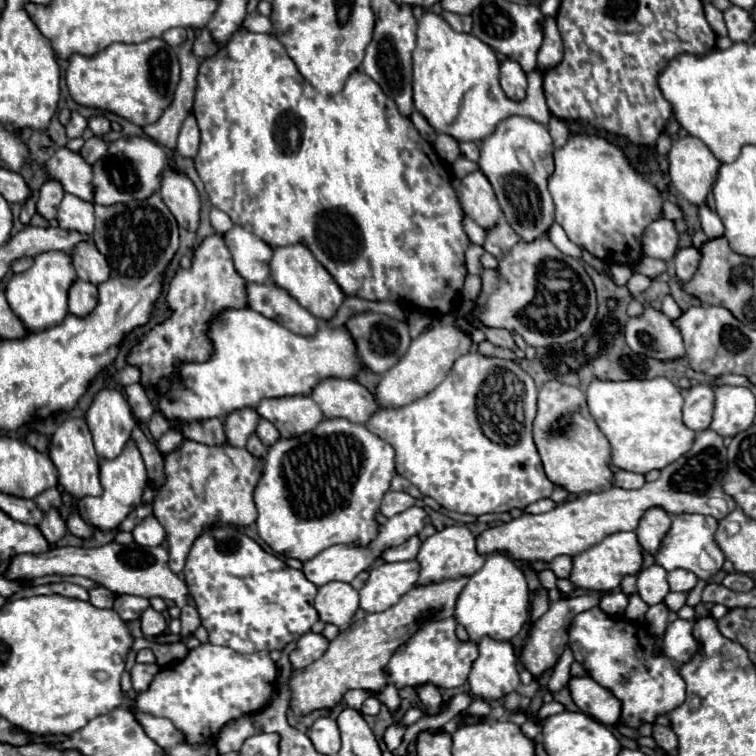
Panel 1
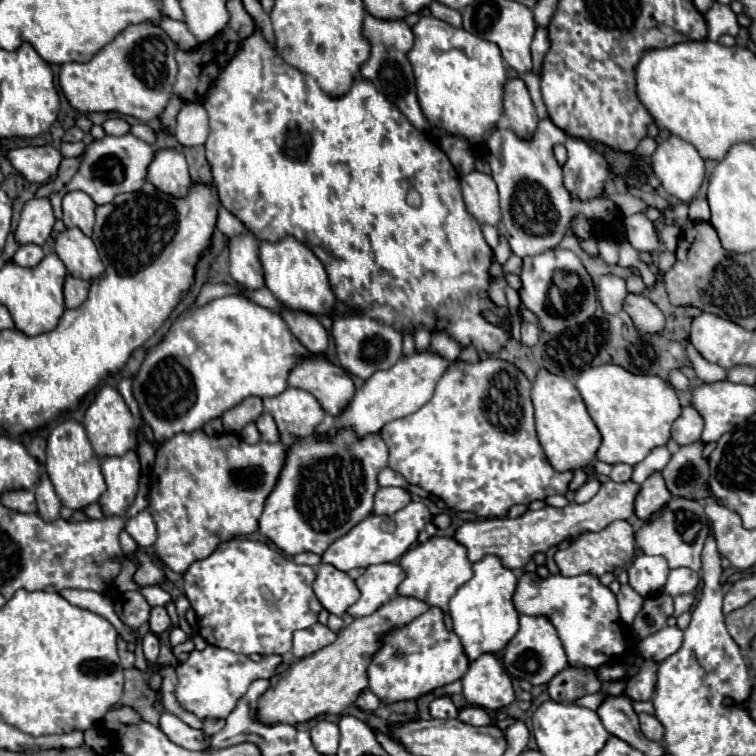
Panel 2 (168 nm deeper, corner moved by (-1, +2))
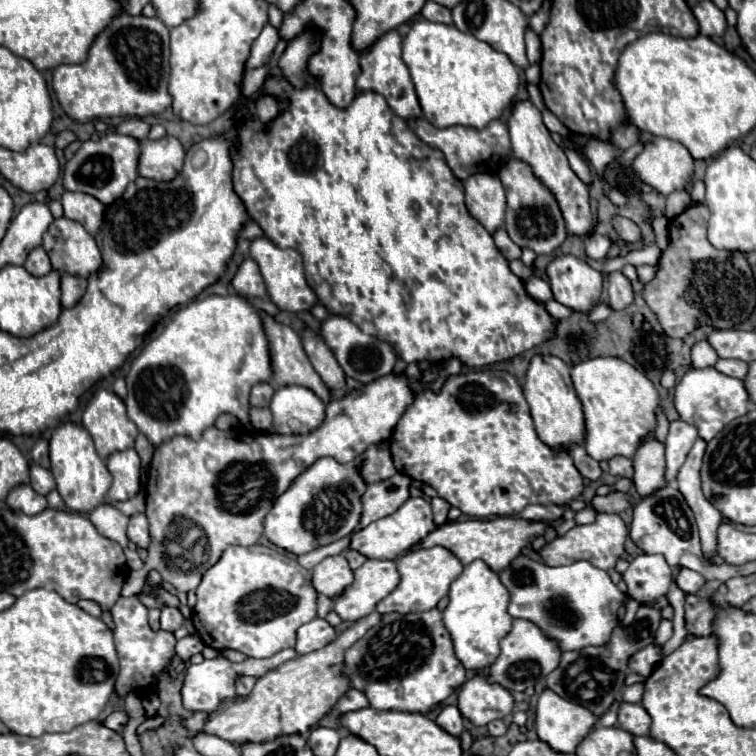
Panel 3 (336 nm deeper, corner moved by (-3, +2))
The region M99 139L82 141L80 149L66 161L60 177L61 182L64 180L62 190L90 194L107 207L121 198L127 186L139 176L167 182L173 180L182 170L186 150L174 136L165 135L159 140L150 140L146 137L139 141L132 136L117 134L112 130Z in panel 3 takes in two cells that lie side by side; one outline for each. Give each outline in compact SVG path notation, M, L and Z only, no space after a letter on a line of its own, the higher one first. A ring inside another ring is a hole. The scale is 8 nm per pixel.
M115 130L105 133L99 139L82 141L80 149L63 166L60 180L64 180L62 190L90 194L107 207L121 198L127 186L139 177L140 145L136 138L117 134Z
M165 135L159 140L150 140L146 137L139 141L139 145L139 176L158 182L167 182L173 180L182 170L186 150L178 138Z

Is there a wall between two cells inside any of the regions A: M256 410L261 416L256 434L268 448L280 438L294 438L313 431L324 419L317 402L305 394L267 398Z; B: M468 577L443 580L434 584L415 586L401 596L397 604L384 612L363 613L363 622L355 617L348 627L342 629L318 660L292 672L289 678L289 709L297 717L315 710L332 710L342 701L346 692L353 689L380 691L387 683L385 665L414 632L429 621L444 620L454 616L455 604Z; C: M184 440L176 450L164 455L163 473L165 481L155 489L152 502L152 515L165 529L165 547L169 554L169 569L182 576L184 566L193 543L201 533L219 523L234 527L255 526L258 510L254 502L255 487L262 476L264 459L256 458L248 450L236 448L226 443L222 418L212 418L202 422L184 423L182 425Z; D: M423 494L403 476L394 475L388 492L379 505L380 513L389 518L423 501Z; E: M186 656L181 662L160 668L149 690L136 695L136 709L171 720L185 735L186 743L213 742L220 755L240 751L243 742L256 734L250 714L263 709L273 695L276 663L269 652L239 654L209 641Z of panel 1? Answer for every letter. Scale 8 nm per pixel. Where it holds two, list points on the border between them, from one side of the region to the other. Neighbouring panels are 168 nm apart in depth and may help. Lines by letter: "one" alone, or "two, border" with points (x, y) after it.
A: two, border (261, 419), (266, 419), (276, 429), (280, 437)
B: one
C: two, border (184, 438), (187, 437), (208, 445), (225, 443)
D: two, border (388, 491), (406, 491), (418, 502)
E: two, border (249, 715), (245, 714), (231, 719), (216, 734), (213, 741)

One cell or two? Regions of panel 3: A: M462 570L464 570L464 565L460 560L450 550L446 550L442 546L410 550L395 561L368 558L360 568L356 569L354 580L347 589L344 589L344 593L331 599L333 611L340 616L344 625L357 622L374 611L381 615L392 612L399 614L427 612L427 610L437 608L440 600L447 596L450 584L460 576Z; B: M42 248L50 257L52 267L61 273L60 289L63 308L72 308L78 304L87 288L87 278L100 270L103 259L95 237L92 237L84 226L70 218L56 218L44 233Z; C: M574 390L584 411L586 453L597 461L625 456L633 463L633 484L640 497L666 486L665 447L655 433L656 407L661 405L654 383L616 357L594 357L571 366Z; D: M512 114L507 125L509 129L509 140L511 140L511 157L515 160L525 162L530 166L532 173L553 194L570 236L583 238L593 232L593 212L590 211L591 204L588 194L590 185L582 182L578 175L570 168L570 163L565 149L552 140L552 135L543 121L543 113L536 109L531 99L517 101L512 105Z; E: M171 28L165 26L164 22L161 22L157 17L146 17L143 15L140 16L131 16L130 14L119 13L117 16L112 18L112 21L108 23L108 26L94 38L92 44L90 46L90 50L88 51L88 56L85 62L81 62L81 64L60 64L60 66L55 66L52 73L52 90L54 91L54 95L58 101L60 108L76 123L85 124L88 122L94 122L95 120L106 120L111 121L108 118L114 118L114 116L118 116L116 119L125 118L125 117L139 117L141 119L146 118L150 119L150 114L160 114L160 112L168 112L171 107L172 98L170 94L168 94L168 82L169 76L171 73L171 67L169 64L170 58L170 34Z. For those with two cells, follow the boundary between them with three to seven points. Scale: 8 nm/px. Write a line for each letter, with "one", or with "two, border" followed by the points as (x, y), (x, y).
A: two, border (395, 561), (399, 581), (375, 606), (375, 610)
B: two, border (61, 273), (71, 273), (86, 279)
C: two, border (654, 431), (652, 430), (639, 442), (631, 459)
D: one
E: one

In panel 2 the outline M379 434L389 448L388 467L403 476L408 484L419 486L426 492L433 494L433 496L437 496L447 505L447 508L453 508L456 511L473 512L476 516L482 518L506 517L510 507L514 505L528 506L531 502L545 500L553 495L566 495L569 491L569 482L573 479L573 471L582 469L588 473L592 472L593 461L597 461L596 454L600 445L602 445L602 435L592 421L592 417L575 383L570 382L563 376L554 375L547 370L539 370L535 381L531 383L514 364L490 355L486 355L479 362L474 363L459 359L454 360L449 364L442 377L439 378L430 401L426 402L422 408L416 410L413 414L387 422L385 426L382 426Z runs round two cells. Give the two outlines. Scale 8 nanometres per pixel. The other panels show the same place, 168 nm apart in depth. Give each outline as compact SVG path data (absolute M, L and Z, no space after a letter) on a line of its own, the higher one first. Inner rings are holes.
M486 355L479 362L474 363L459 359L454 360L449 364L442 377L439 378L430 401L426 402L422 408L416 410L413 414L387 422L380 429L379 434L384 439L390 452L388 467L403 476L408 484L419 486L426 492L433 494L433 496L437 496L447 505L447 508L453 508L456 511L473 512L476 516L482 518L506 517L510 507L514 505L528 506L531 502L545 500L553 495L566 495L569 491L569 482L573 479L573 471L558 472L553 470L552 465L546 459L546 454L542 446L540 446L536 433L535 410L531 397L532 385L533 383L526 378L518 367L501 358Z
M539 370L532 385L532 403L535 410L535 427L546 459L558 472L582 469L592 472L593 461L602 445L602 435L588 412L575 383L547 370Z

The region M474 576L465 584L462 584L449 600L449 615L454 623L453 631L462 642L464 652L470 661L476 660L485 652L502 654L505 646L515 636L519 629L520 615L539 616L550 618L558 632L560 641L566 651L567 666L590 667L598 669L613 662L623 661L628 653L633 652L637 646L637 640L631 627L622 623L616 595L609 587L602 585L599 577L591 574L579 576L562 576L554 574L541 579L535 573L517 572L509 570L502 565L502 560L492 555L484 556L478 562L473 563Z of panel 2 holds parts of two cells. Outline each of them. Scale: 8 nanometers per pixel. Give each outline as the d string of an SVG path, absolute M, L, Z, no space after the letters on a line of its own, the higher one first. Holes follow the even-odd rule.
M492 555L484 556L478 562L473 563L474 576L465 584L462 584L449 600L449 615L454 623L453 631L462 642L464 652L470 661L476 660L485 652L502 654L505 646L515 636L519 629L520 614L515 610L513 596L518 585L519 576L517 572L509 570L502 565L502 560Z
M520 572L513 596L515 610L520 615L550 618L566 651L567 666L598 669L623 661L633 652L637 640L631 627L622 623L616 595L591 574L562 576L554 574L541 579L535 573Z

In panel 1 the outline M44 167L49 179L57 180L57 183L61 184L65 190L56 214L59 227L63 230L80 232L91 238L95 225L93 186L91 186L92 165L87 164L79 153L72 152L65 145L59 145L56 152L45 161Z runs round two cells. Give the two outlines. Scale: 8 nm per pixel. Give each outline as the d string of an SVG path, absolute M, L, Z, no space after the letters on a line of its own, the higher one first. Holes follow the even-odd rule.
M59 145L56 152L45 161L44 167L49 179L57 180L65 193L92 202L92 165L87 164L79 153L72 152L65 145Z
M65 193L59 203L56 219L63 230L80 232L92 237L95 225L94 204L74 194Z

